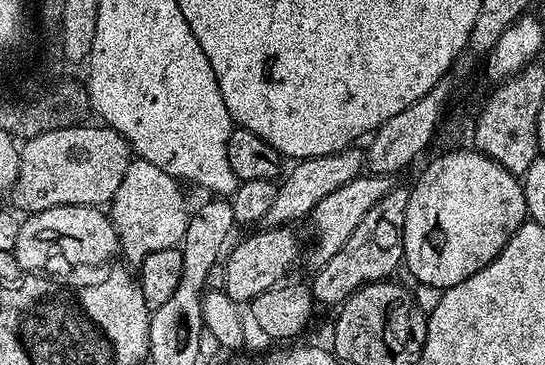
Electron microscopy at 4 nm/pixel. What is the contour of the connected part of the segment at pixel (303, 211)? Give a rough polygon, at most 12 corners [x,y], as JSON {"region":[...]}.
{"region":[[352,147],[304,157],[278,182],[263,229],[310,218],[325,195],[364,172]]}

